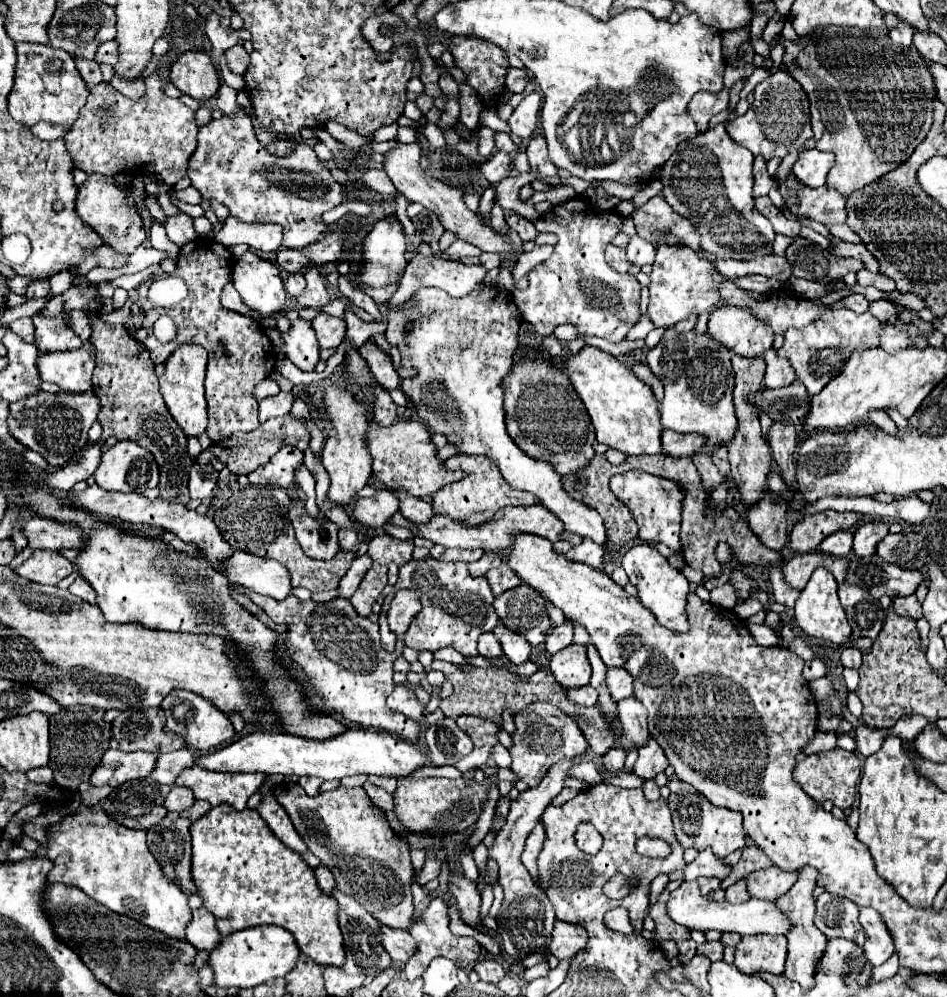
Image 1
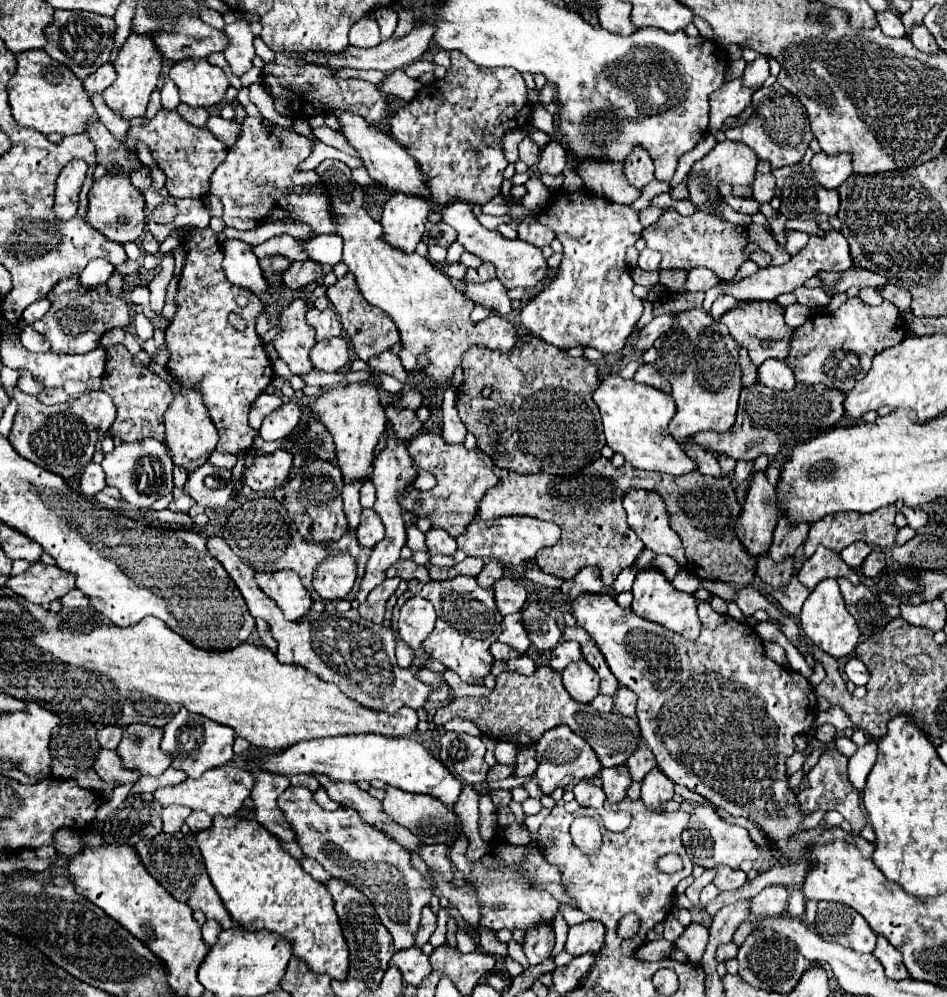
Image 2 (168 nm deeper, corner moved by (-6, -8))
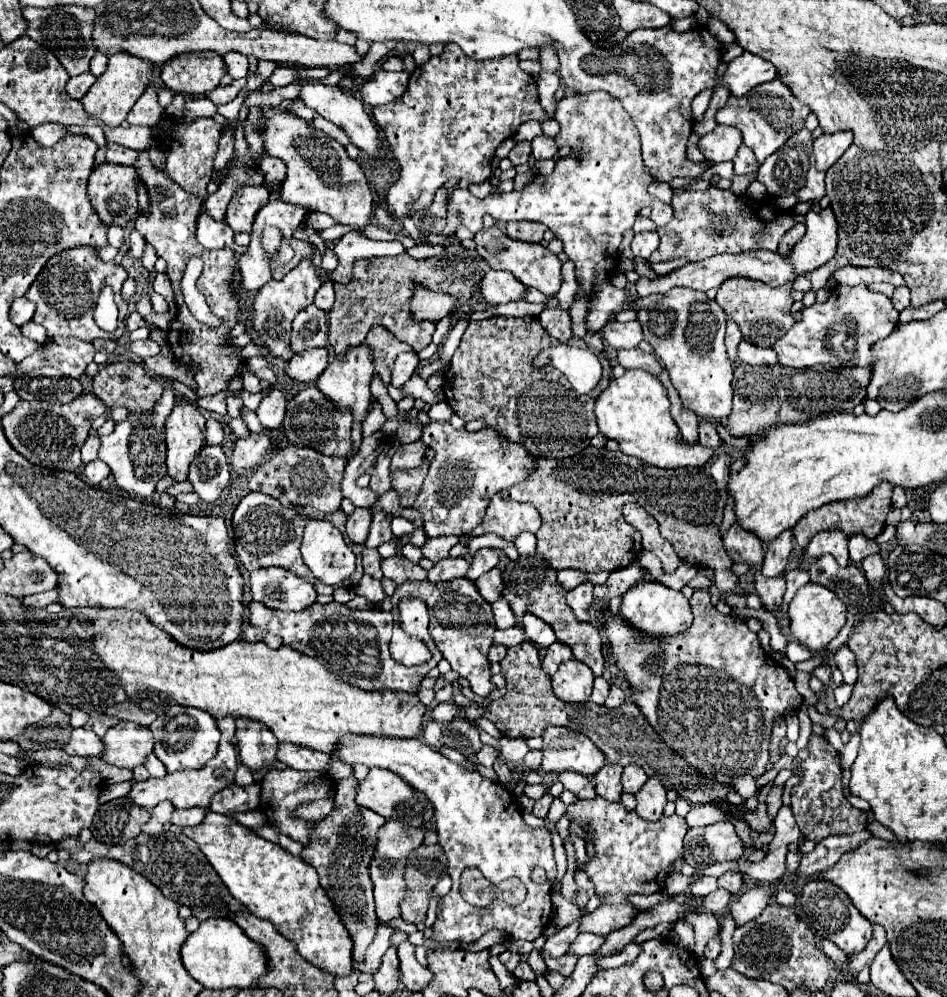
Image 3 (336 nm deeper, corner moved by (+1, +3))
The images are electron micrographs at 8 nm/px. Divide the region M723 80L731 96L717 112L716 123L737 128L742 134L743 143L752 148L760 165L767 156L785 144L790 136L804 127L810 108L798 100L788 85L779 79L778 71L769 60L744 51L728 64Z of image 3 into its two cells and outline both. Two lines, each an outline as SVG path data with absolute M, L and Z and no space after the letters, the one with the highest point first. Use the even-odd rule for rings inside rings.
M744 51L728 64L723 76L731 95L741 97L755 86L779 79L778 71L769 60Z
M776 79L755 86L744 96L729 96L726 105L717 112L715 120L717 125L737 128L742 134L745 146L752 148L756 159L762 165L767 156L776 152L795 132L802 130L810 112L810 108L796 98L787 84Z

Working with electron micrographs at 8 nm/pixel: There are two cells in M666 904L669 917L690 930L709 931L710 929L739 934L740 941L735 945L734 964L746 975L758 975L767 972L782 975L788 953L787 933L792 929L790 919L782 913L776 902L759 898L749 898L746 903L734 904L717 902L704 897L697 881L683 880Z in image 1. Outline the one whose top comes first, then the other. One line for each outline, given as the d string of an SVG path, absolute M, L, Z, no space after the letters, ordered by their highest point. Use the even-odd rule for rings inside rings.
M683 880L683 883L674 891L666 904L669 917L690 930L709 931L710 929L724 932L732 932L739 936L748 935L787 935L792 929L790 919L782 913L776 902L759 898L749 898L746 903L734 904L729 902L717 902L704 897L699 889L697 881Z
M748 935L740 936L740 941L735 945L734 964L739 971L746 975L758 975L767 972L773 975L782 975L785 971L785 963L788 953L788 941L786 935Z

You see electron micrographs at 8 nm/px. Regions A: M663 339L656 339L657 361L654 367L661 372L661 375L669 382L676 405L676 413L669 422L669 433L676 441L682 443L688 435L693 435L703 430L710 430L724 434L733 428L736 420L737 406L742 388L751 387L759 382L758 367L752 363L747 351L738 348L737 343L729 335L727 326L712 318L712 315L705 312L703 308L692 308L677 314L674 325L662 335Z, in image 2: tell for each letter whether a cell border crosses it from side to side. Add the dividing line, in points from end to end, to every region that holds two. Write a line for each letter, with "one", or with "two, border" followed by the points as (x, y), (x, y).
A: two, border (739, 348), (737, 362), (743, 387)

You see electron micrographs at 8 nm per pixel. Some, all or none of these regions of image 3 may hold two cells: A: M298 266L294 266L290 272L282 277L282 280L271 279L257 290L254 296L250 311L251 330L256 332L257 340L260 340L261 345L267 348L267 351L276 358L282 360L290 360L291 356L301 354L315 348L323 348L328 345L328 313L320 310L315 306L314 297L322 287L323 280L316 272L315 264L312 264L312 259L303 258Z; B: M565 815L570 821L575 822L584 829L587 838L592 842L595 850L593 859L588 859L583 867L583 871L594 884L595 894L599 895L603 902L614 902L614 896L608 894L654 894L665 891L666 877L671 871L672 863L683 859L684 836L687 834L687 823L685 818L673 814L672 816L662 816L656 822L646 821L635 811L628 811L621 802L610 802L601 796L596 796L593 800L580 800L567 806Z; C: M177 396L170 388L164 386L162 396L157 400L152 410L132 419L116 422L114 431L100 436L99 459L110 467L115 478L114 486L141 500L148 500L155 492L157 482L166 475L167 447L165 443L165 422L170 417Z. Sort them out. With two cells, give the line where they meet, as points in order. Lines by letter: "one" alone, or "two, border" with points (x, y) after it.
A: two, border (312, 303), (303, 307), (290, 324), (289, 349), (293, 354)
B: one
C: one

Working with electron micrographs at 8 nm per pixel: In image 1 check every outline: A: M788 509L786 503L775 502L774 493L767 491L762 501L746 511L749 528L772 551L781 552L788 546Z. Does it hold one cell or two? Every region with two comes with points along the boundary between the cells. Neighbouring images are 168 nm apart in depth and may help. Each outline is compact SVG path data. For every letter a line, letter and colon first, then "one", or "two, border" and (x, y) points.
A: one

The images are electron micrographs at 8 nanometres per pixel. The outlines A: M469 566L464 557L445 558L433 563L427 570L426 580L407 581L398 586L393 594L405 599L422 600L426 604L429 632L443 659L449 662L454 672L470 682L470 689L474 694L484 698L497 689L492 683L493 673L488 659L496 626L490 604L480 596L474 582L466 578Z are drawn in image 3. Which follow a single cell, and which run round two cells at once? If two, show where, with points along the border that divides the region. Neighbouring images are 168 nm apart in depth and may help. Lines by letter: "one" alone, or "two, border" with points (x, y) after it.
A: two, border (465, 577), (455, 577), (449, 581), (437, 583), (426, 579)

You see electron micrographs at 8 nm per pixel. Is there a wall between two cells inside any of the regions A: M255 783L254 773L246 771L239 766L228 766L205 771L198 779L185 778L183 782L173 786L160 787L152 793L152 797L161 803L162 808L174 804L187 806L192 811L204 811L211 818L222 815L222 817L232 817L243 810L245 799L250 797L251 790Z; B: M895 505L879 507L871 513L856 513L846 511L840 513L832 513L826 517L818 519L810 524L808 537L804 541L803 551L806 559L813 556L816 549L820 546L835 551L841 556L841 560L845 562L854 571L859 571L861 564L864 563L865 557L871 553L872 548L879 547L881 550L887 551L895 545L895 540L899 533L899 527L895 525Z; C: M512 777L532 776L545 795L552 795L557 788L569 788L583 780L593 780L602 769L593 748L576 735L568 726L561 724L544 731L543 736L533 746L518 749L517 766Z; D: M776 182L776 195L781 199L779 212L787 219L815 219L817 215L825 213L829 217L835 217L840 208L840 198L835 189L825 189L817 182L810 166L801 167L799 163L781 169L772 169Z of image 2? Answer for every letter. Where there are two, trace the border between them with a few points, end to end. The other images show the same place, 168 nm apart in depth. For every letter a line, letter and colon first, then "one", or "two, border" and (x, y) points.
A: one
B: two, border (872, 547), (867, 542), (857, 540), (847, 545), (839, 553)
C: two, border (533, 746), (533, 754), (536, 761), (533, 776)
D: one

